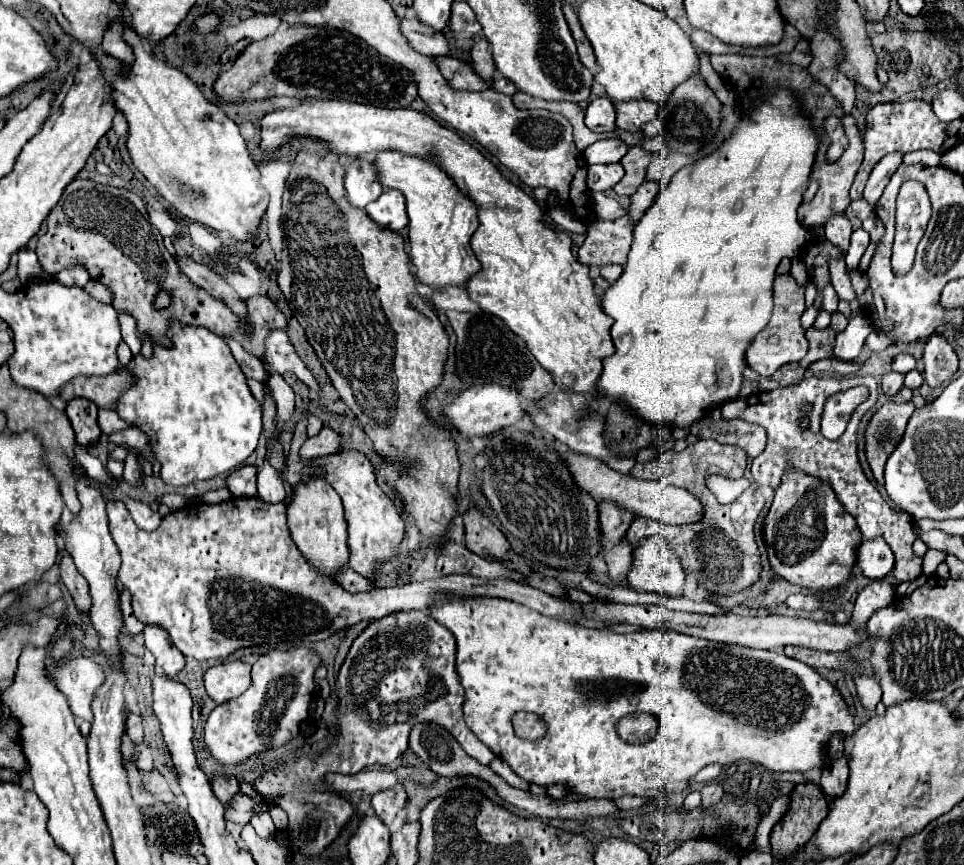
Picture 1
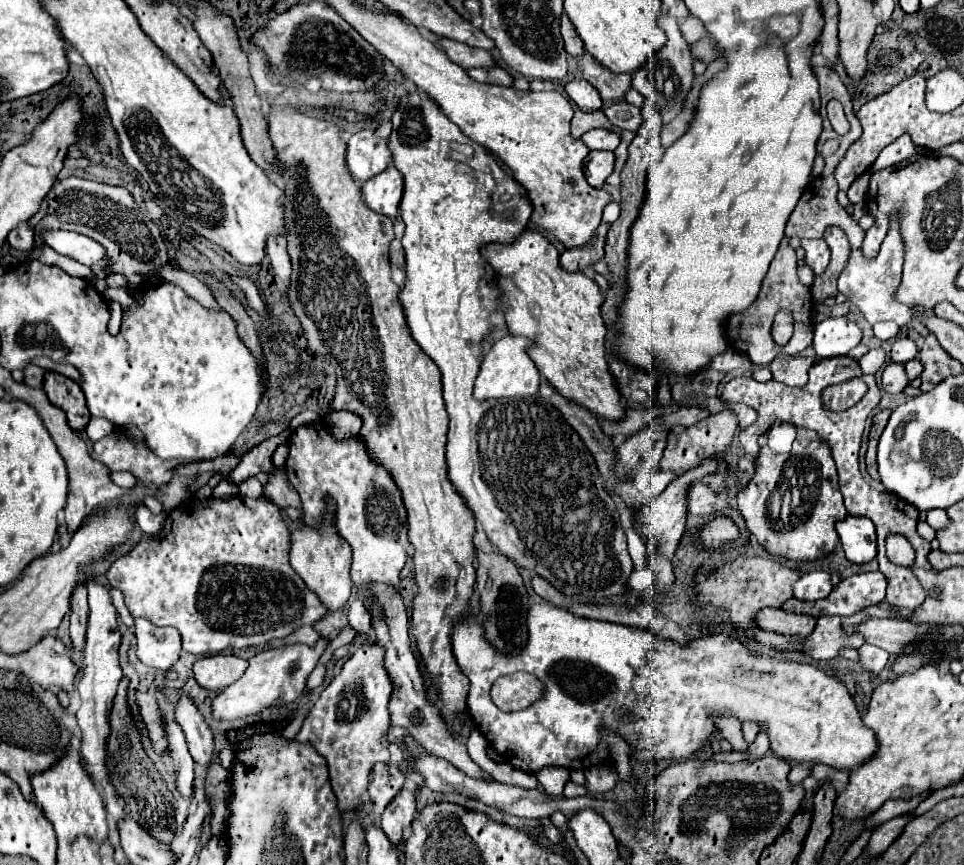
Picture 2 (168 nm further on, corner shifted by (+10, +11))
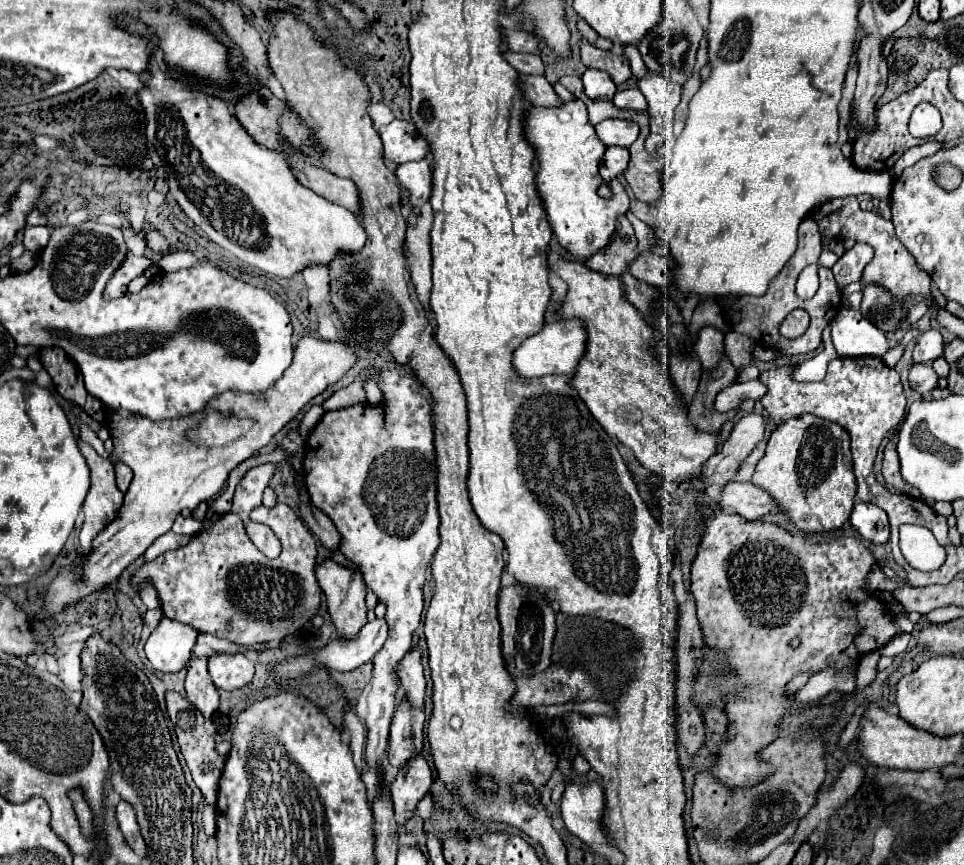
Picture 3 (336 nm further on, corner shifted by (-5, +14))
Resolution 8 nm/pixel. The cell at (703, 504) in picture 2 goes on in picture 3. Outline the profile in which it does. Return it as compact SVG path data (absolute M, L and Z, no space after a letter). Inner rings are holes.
M728 482L722 490L720 506L746 520L754 520L774 510L776 500L750 482Z

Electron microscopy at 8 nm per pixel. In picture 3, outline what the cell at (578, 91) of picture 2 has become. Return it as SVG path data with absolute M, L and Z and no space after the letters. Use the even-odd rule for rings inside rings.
M586 70L582 76L584 82L584 90L588 94L588 98L592 100L612 100L616 94L616 86L612 82L612 78L600 70Z

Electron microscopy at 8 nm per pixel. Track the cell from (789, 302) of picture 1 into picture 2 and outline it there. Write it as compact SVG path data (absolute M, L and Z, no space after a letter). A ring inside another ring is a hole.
M789 237L781 241L779 251L763 279L757 301L753 301L749 309L737 315L729 315L725 321L725 333L727 333L729 343L737 351L743 351L755 365L769 365L781 353L799 355L803 349L811 345L813 341L813 297L811 297L811 289L803 285L797 277L797 255L795 255L795 249L789 245ZM779 309L789 309L795 317L795 333L785 347L779 347L771 337L773 317Z

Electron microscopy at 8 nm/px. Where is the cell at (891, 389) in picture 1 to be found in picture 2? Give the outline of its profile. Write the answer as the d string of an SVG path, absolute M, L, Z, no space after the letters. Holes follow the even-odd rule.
M889 363L883 371L883 389L887 393L901 393L909 385L909 377L905 377L905 367L901 363Z

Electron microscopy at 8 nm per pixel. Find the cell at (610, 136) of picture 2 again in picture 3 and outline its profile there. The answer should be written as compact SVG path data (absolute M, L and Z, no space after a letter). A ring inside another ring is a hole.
M604 120L596 124L596 132L606 146L628 148L638 138L638 126L630 120Z

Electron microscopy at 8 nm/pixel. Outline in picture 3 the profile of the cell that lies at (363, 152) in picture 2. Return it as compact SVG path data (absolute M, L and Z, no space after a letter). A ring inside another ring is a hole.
M392 120L378 130L384 146L384 158L394 164L404 164L410 160L422 160L428 154L428 142L416 134L412 122Z

